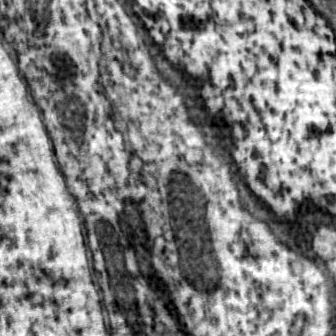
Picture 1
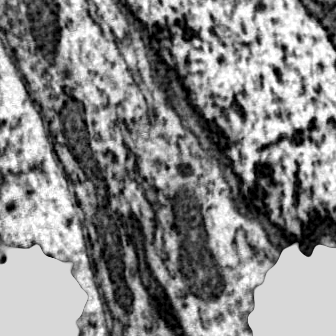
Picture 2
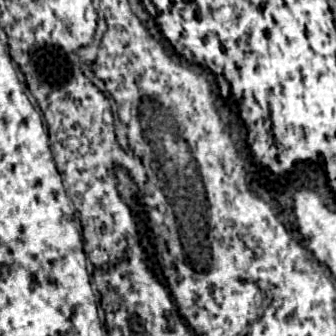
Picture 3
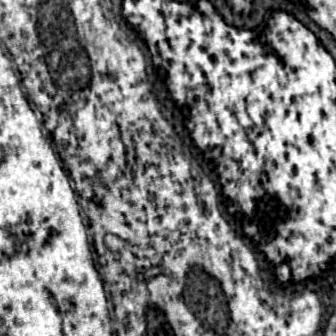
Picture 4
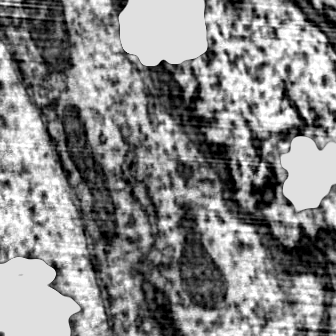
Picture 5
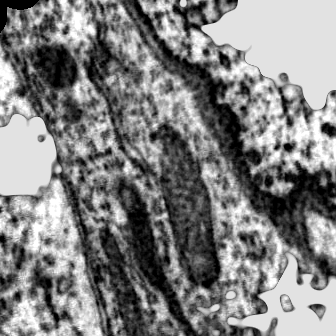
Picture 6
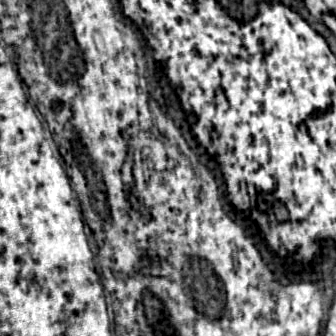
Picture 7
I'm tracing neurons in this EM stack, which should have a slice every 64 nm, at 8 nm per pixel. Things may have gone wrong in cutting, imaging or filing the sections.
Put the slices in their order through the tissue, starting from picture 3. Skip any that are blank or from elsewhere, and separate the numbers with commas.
3, 6, 1, 2, 5, 7, 4

